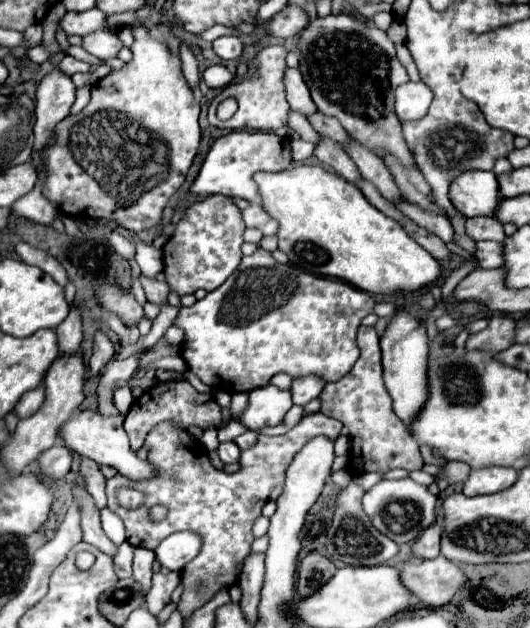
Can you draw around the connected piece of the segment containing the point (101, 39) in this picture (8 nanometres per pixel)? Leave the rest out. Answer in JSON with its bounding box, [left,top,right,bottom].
[82,30,124,60]

